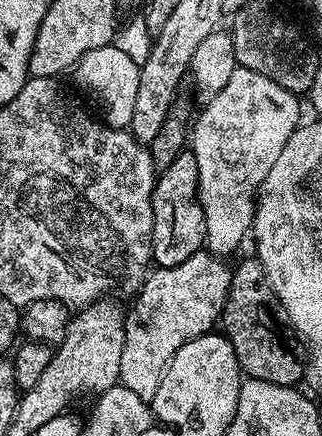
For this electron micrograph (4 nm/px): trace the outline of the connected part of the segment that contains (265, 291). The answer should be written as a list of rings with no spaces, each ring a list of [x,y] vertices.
[[[259,259],[244,260],[240,265],[232,268],[232,285],[228,291],[228,301],[224,307],[222,317],[222,332],[227,336],[230,346],[234,346],[234,354],[240,363],[241,373],[245,377],[262,382],[274,382],[278,386],[287,388],[299,385],[306,376],[306,360],[300,352],[280,333],[280,328],[276,325],[276,316],[272,313],[274,308],[274,293],[272,284],[268,280],[268,272]]]

